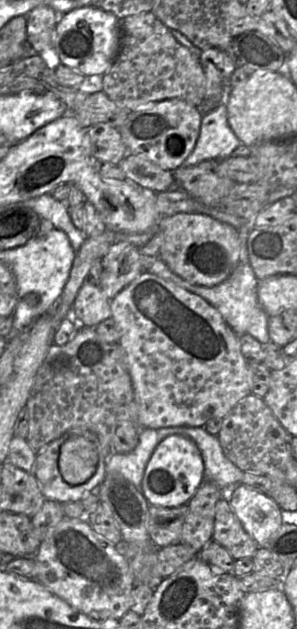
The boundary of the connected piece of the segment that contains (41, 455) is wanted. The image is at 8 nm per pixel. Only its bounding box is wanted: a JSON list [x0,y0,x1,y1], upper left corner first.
[34,427,111,503]

